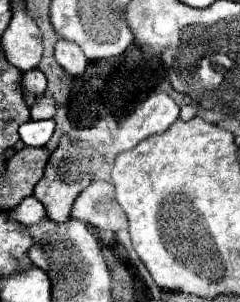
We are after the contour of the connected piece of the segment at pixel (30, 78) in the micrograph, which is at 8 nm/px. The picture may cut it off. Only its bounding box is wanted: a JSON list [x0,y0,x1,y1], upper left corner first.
[21,69,47,95]

